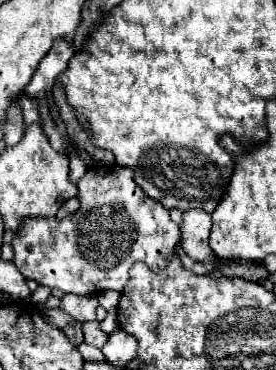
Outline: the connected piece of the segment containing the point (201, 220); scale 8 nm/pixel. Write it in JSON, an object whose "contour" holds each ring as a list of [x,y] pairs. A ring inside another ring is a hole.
{"contour":[[[187,211],[181,225],[181,245],[185,253],[199,263],[223,262],[213,255],[209,247],[209,231],[211,231],[211,215],[207,211]]]}

